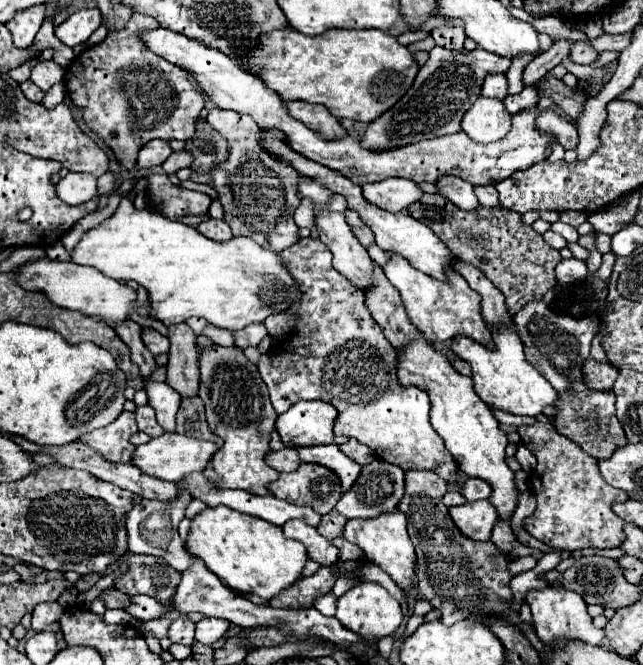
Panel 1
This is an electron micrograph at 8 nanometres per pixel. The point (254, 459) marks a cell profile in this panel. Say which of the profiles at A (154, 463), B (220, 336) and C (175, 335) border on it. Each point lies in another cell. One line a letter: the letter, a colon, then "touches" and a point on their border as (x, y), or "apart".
A: touches (213, 456)
B: touches (225, 346)
C: touches (199, 373)

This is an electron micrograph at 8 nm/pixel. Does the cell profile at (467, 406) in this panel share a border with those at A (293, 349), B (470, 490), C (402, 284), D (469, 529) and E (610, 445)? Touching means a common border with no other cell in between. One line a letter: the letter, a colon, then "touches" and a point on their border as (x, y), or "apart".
A: touches (429, 410)
B: touches (485, 481)
C: touches (425, 337)
D: touches (494, 508)
E: apart

